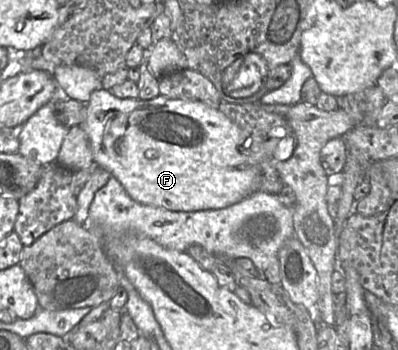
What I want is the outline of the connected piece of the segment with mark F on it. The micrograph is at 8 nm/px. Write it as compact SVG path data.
M100 89L92 93L87 104L86 119L83 124L78 126L81 126L88 136L93 152L94 164L97 165L98 168L107 170L120 182L127 194L140 204L163 207L170 211L183 212L223 209L242 201L260 190L260 180L262 176L261 168L257 162L240 152L240 128L219 109L212 108L202 102L169 99L161 95L150 100L141 100L140 98L120 99L108 90Z

